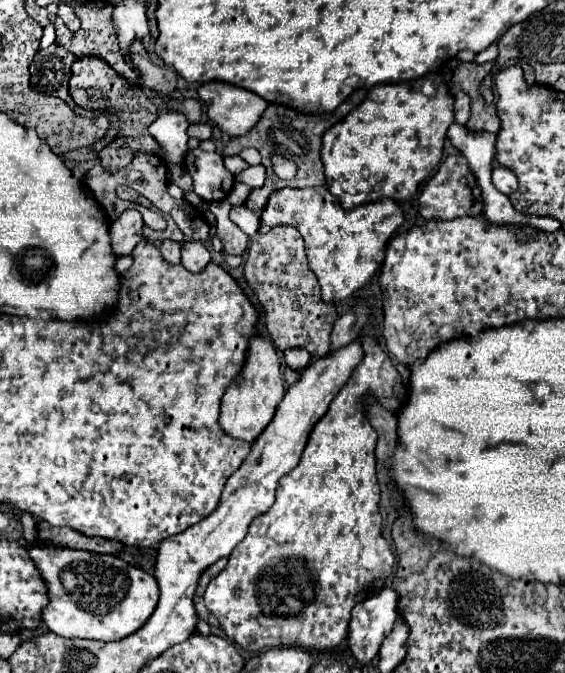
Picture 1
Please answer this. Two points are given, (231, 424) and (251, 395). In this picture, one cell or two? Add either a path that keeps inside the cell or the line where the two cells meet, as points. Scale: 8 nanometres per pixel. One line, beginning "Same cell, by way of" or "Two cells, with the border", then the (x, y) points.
Same cell, by way of (235, 424)

